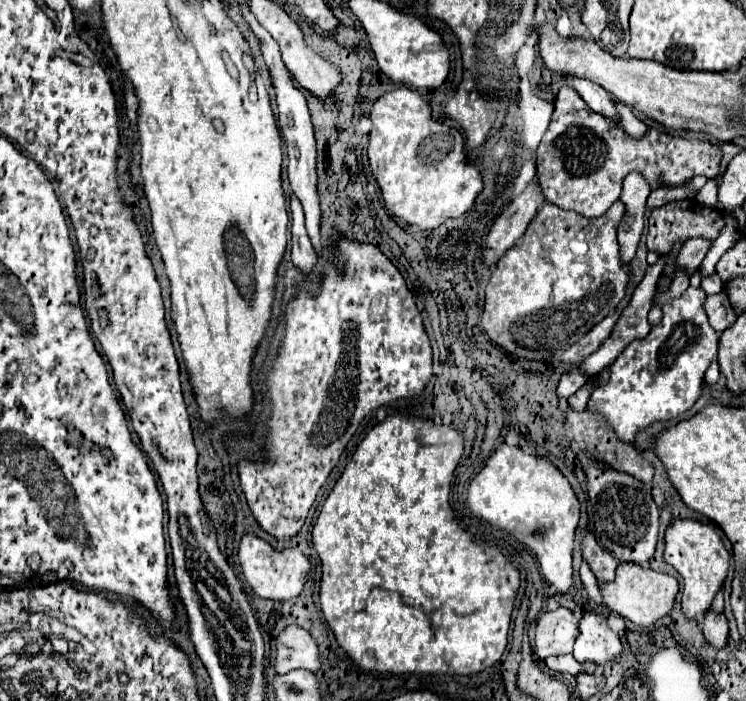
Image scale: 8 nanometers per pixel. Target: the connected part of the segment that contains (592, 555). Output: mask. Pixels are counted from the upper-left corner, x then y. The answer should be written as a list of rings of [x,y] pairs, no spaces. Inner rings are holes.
[[[590,531],[582,533],[582,557],[588,561],[598,581],[612,581],[618,561],[598,545]]]

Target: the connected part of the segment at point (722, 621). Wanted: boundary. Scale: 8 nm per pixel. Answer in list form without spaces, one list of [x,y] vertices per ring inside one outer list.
[[[708,611],[708,617],[704,617],[702,631],[706,641],[714,649],[724,649],[728,645],[728,621],[724,615],[716,615],[714,611]]]

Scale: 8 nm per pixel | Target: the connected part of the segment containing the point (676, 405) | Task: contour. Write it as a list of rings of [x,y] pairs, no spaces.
[[[688,287],[688,291],[682,297],[674,299],[672,303],[666,303],[662,307],[662,313],[664,313],[662,323],[652,327],[648,337],[632,341],[622,351],[622,355],[614,361],[608,383],[604,383],[592,391],[590,401],[588,401],[588,411],[604,417],[608,427],[612,427],[612,431],[616,433],[616,437],[622,443],[632,443],[634,435],[640,429],[648,427],[654,421],[674,419],[680,413],[688,411],[696,403],[696,399],[700,395],[700,387],[704,383],[704,371],[708,369],[710,361],[718,353],[718,333],[710,327],[710,323],[706,319],[706,313],[702,307],[704,297],[706,297],[706,293],[702,289]]]

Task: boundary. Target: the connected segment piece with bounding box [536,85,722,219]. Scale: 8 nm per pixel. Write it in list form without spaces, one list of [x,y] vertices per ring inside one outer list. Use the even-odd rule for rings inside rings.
[[[568,85],[558,91],[550,127],[536,151],[538,183],[546,201],[592,219],[602,217],[620,199],[622,181],[632,171],[638,171],[650,189],[658,189],[662,185],[680,185],[694,175],[716,179],[720,177],[720,161],[722,149],[710,141],[672,137],[656,127],[648,127],[638,139],[630,137],[618,123],[592,111]]]

